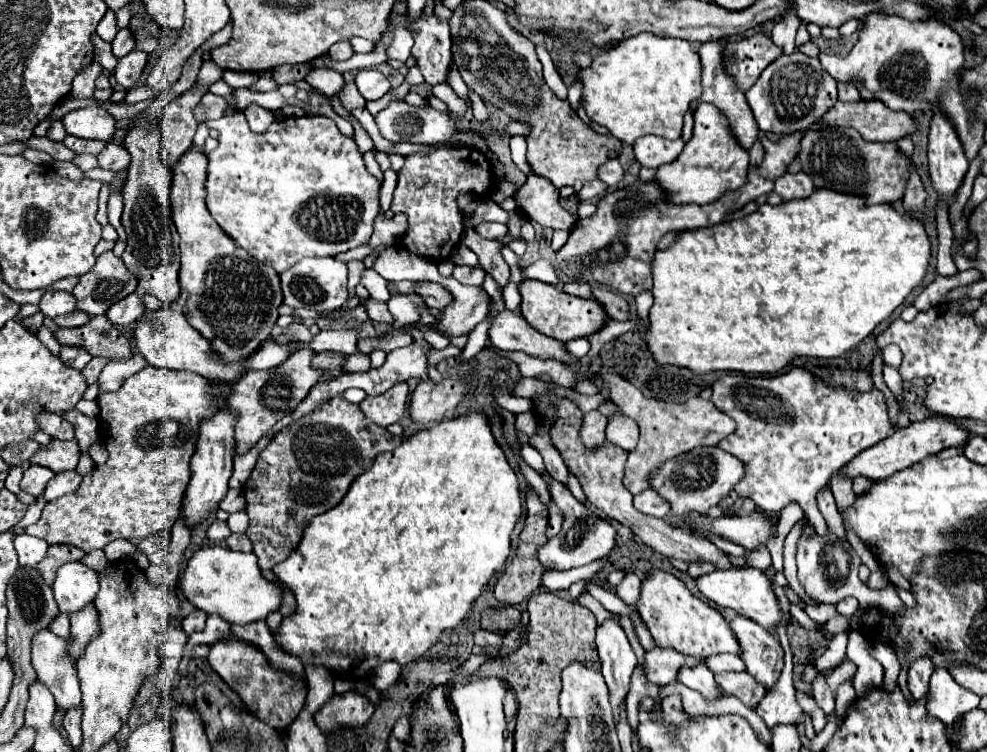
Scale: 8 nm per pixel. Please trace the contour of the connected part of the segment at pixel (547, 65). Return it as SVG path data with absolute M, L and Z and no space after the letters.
M538 45L538 47L536 47L536 53L538 53L538 59L542 61L542 67L544 67L544 81L546 81L546 85L548 85L560 99L566 99L566 85L564 85L564 81L560 79L560 75L558 75L558 71L556 71L556 67L554 67L554 63L552 63L546 47L544 47L544 45Z

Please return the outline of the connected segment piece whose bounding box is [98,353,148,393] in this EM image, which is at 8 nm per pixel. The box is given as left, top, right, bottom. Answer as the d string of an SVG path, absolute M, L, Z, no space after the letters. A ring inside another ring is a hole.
M134 353L130 359L120 359L120 361L110 361L104 371L100 373L100 379L98 379L98 385L100 385L100 393L104 391L118 391L122 387L122 383L142 371L142 365L148 365L146 359L142 359L142 355Z

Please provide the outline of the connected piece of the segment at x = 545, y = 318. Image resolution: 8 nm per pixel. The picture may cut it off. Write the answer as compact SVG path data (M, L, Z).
M526 279L526 281L520 283L520 295L522 295L520 309L522 309L524 319L536 331L542 331L544 335L554 337L554 339L558 339L562 343L568 343L568 341L578 339L578 337L590 337L590 335L598 333L608 323L606 309L596 299L572 297L572 295L568 295L564 291L558 291L550 283Z

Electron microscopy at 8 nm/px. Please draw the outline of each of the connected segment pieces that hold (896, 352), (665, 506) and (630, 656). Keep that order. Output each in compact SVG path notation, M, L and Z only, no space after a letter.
M888 345L882 350L883 362L889 366L899 368L902 362L902 352L897 345Z
M646 489L634 495L634 507L646 515L660 519L664 519L670 513L670 503L666 503L666 499L662 499L654 489Z
M612 615L606 619L606 623L602 623L602 627L596 629L596 645L602 661L602 675L610 689L610 701L618 723L618 705L628 695L630 675L636 667L636 655L618 621L618 615Z

